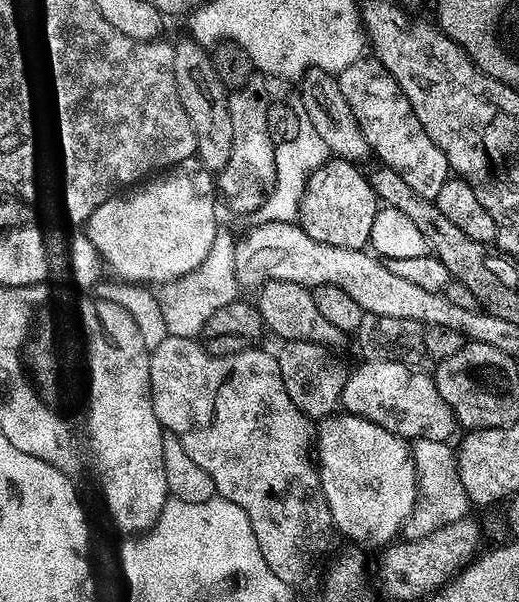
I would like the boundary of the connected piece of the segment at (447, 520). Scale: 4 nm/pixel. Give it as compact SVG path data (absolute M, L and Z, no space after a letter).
M416 439L412 443L413 466L417 470L417 502L413 506L413 515L403 527L404 540L419 540L431 536L431 532L462 521L471 510L471 501L467 492L463 492L463 480L459 480L457 451L449 442L439 440Z

